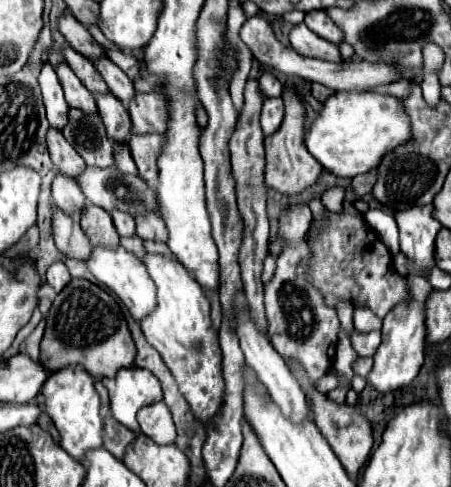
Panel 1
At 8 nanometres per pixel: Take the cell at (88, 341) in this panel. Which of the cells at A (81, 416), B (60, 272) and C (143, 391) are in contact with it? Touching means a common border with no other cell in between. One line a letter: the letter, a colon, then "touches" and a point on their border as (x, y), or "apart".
A: touches (76, 364)
B: touches (64, 286)
C: touches (116, 372)

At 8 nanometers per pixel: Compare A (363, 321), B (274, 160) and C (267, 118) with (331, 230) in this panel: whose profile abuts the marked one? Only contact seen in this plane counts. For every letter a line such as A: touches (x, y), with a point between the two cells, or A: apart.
A: touches (370, 308)
B: apart
C: apart

